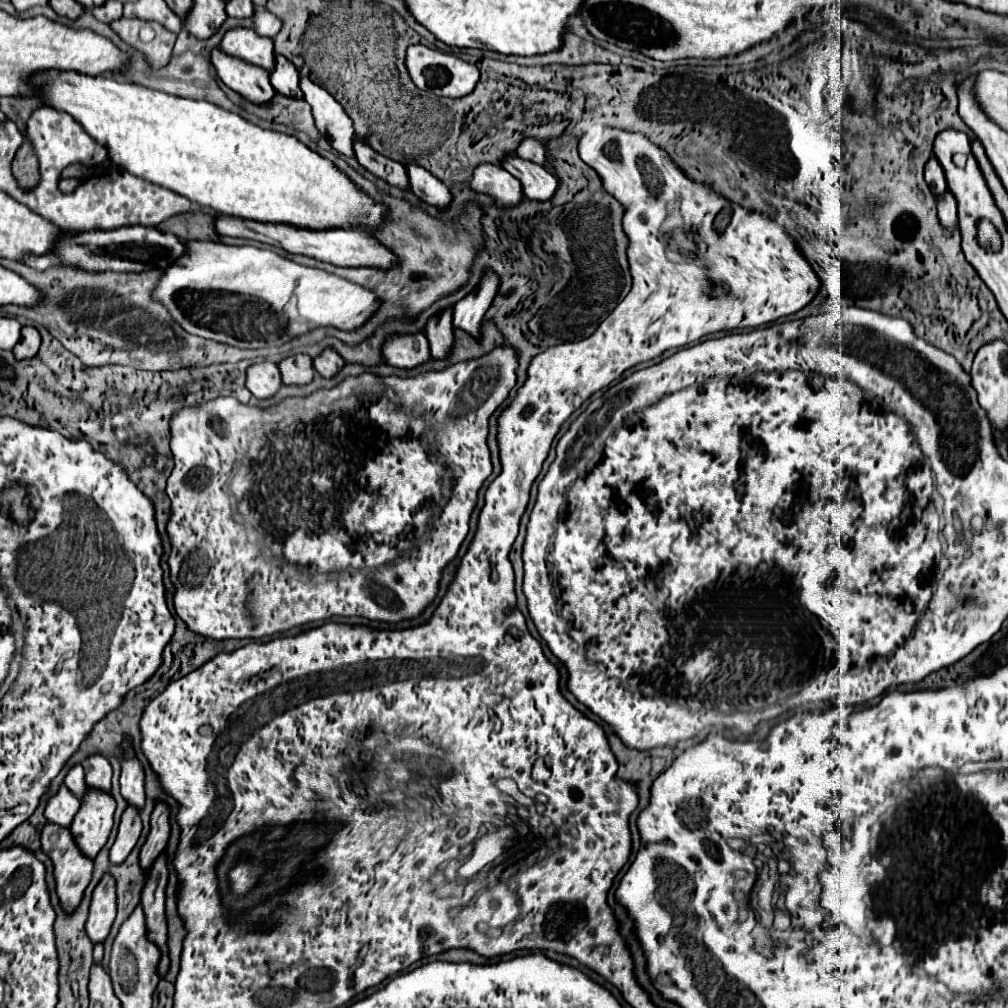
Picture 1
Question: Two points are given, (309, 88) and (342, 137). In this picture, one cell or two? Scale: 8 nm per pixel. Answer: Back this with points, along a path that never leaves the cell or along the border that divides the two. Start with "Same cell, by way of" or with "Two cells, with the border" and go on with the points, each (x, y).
Same cell, by way of (328, 112)

